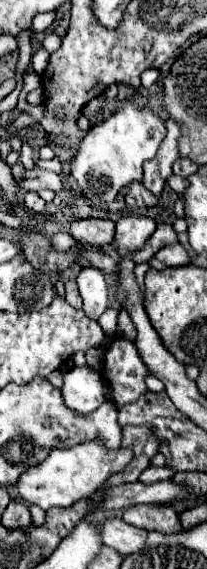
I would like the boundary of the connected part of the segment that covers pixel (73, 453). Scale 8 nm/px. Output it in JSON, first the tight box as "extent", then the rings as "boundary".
{"extent":[16,441,132,511],"boundary":[[[94,441],[66,449],[54,449],[54,453],[48,453],[48,457],[38,465],[26,467],[18,477],[16,487],[26,503],[38,505],[44,511],[50,507],[70,507],[74,501],[94,495],[96,489],[100,489],[108,481],[108,477],[124,471],[124,467],[130,461],[132,461],[130,449],[110,451]]]}

